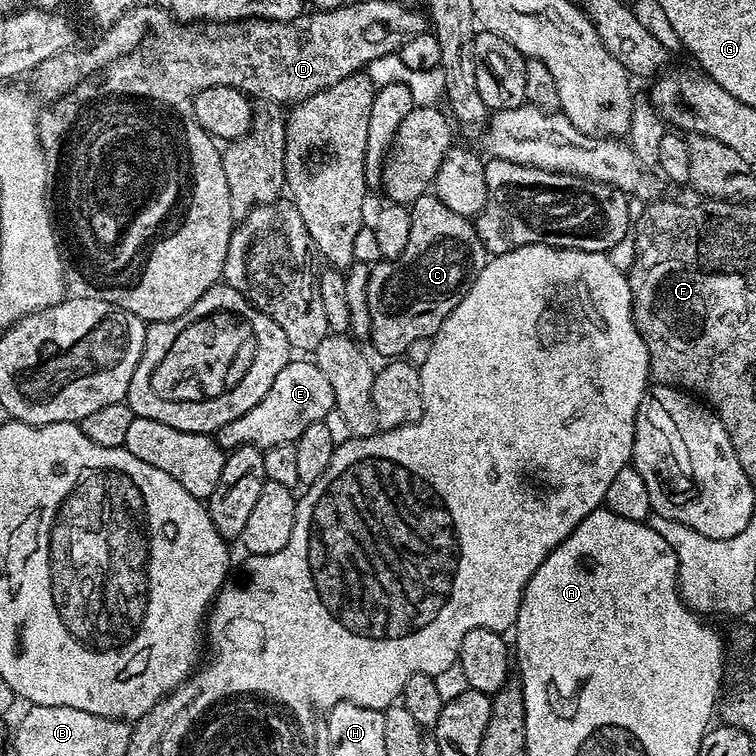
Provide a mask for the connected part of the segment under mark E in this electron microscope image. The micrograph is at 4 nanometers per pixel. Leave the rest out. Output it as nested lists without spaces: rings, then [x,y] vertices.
[[[293,358],[282,371],[278,378],[274,378],[274,386],[251,410],[246,410],[242,418],[234,418],[234,422],[226,422],[214,434],[214,439],[221,448],[231,450],[242,446],[254,446],[261,450],[273,448],[279,444],[295,444],[296,440],[306,430],[306,426],[327,421],[333,415],[336,403],[334,390],[330,390],[330,382],[322,370],[311,359]]]

